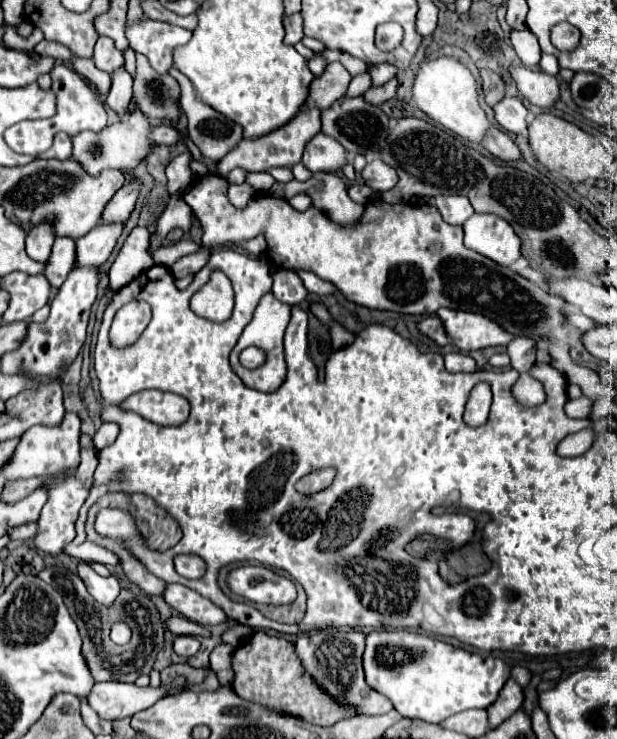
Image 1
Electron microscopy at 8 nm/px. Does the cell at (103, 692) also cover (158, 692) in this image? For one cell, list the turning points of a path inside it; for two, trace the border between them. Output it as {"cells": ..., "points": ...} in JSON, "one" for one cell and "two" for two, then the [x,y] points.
{"cells":"one","points":[[131,697]]}

